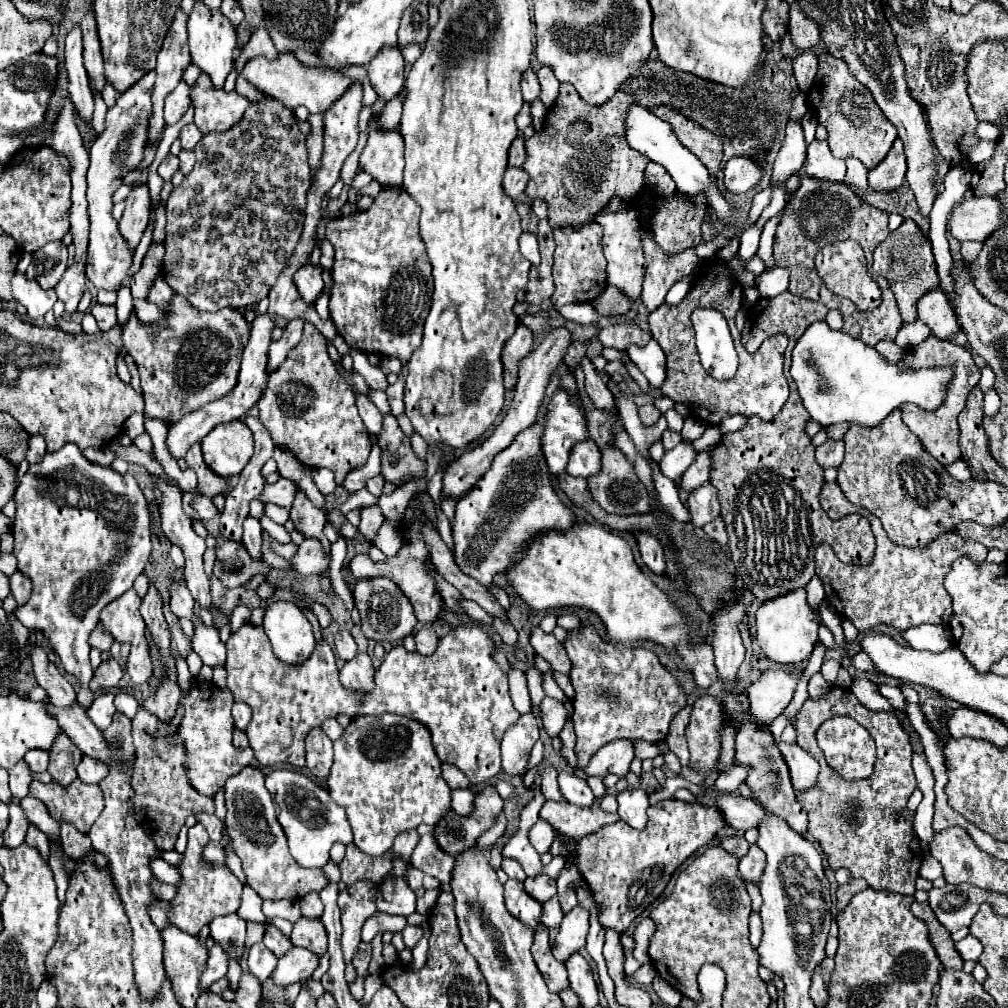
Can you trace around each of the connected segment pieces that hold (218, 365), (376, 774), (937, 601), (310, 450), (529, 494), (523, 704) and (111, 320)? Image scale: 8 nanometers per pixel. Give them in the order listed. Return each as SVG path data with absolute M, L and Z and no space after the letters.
M178 294L164 314L166 318L144 324L138 320L136 312L130 312L122 332L124 348L134 358L140 372L146 416L172 424L184 414L232 392L238 380L238 360L242 360L242 348L250 336L250 326L240 310L222 308L218 312L200 312Z
M396 714L358 716L334 742L334 764L326 780L336 804L346 810L354 844L368 856L382 856L394 838L418 824L438 824L450 810L450 788L440 776L440 760L430 732Z
M826 482L820 492L820 506L832 520L840 520L848 514L862 514L870 520L872 532L876 536L876 556L870 566L846 566L842 564L830 546L818 546L814 560L816 560L816 576L822 580L826 590L826 602L842 616L848 618L858 632L868 632L878 624L894 626L896 630L906 630L918 624L944 624L948 626L952 616L952 600L944 588L944 578L952 568L952 562L960 556L972 558L976 564L986 560L988 550L982 548L980 542L960 538L956 532L946 532L932 540L922 548L906 548L894 544L880 520L870 514L862 506L854 506L846 502L842 490L836 482Z
M304 324L300 342L288 352L286 362L270 374L258 408L260 422L270 430L276 446L294 452L304 466L332 470L336 484L340 484L350 470L366 464L372 444L358 416L356 396L330 362L324 342L326 338L312 324Z
M540 418L538 424L534 424L532 428L526 428L524 432L520 432L514 438L514 442L494 458L490 470L482 476L482 480L456 504L456 514L452 522L454 560L466 576L478 580L482 586L490 586L494 574L504 572L510 564L514 564L514 560L522 558L526 552L528 540L534 538L538 532L546 532L552 528L566 530L570 524L576 522L576 516L572 514L572 510L560 502L560 498L552 488L550 470L546 468L544 454L540 450L542 422L544 418Z
M512 668L508 672L508 682L510 682L510 696L512 696L512 704L520 714L532 712L530 706L530 694L528 694L528 686L524 672Z
M94 304L90 312L92 312L92 316L96 318L100 330L110 330L110 328L116 324L116 306Z

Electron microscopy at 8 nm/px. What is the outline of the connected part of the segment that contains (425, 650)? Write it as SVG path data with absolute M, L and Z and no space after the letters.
M424 626L422 630L418 630L414 640L416 640L416 652L418 654L422 654L422 656L434 654L434 648L438 644L438 636L436 636L436 632L430 626Z

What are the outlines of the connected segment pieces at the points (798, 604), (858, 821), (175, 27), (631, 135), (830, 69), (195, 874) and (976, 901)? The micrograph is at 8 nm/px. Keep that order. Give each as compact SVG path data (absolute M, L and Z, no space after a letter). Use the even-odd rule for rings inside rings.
M796 590L776 600L768 600L756 614L756 640L764 654L778 664L798 664L810 658L818 638L818 622L806 604L806 590Z
M832 686L830 692L818 700L804 700L796 714L796 742L820 764L820 774L814 788L798 792L798 802L808 812L808 834L820 844L832 870L846 868L852 878L864 878L874 890L888 890L896 894L914 894L916 878L922 864L920 840L914 834L912 820L898 818L906 812L906 802L916 788L912 770L912 750L908 734L890 712L874 712L858 702L850 688ZM832 716L850 716L864 726L878 746L878 760L870 778L858 782L842 780L824 760L816 744L816 730L820 720Z
M178 8L174 22L164 38L164 44L158 52L156 62L156 82L152 90L152 116L150 116L150 136L148 146L156 144L162 138L164 130L164 118L162 118L162 106L164 98L178 86L184 68L190 64L190 52L188 52L188 30L186 30L188 16Z
M632 104L630 112L626 116L626 142L630 144L630 148L634 148L636 152L642 152L650 162L660 164L662 168L668 170L668 174L674 178L676 188L680 192L690 192L690 194L698 194L704 192L708 202L714 206L714 210L718 212L718 216L730 224L732 222L732 204L728 200L724 200L716 188L716 180L712 176L708 176L704 164L688 150L684 148L676 134L672 132L670 124L666 124L664 120L660 120L658 116L654 116L648 108L640 106L640 104Z
M828 52L818 54L818 72L806 96L816 120L828 130L828 146L834 158L858 158L868 170L878 166L896 140L896 128L882 116L882 110L850 72L842 60L834 60Z
M196 824L188 830L188 846L184 850L184 858L176 866L180 870L182 884L178 884L178 894L170 902L170 910L168 910L168 922L192 936L198 936L202 926L210 924L216 916L234 914L240 908L240 894L244 888L240 880L226 866L218 866L214 862L204 860L202 850L208 842L210 838L204 832L202 824Z
M946 884L942 888L932 888L928 900L938 922L948 932L970 926L982 902L986 902L986 890L970 884Z

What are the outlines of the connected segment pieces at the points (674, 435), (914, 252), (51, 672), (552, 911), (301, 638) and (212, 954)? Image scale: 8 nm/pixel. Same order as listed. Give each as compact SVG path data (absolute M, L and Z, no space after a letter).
M664 430L662 434L662 444L664 444L664 450L672 450L674 446L678 446L682 442L682 436L678 432L672 432L672 430Z
M906 218L894 232L890 232L890 236L874 250L872 270L876 276L884 276L888 280L904 322L916 320L916 302L920 300L920 296L924 296L926 292L940 284L930 240L920 232L916 222L910 218Z
M34 646L34 648L30 650L30 656L32 656L36 680L38 680L38 684L46 690L50 702L52 702L54 706L60 706L60 708L72 706L72 704L76 702L76 692L74 692L74 688L70 686L70 682L56 670L56 666L48 662L46 652L44 652L42 648Z
M552 898L552 900L542 904L540 924L544 924L546 928L554 928L554 926L558 926L562 922L562 918L564 918L564 914L562 914L562 910L558 906L558 898Z
M272 602L266 608L262 626L272 644L274 656L290 666L298 666L308 660L316 648L312 624L294 602Z
M216 944L210 952L208 952L208 960L206 960L206 970L202 972L202 990L208 990L208 986L220 978L224 978L228 970L228 956L222 950L220 944Z

